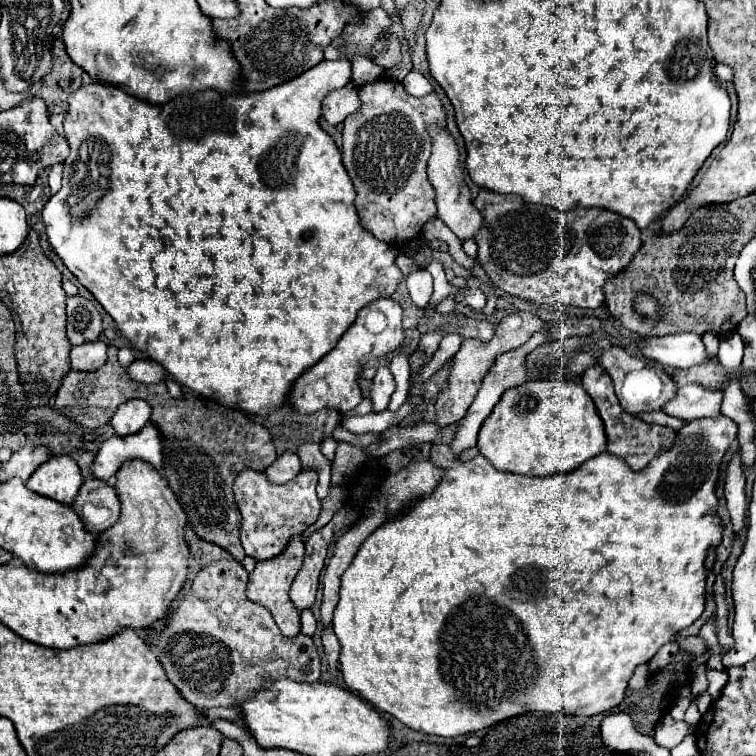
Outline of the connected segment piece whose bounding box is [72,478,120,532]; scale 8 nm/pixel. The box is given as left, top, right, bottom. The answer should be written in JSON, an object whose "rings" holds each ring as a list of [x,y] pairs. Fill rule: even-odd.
{"rings":[[[98,478],[84,480],[82,490],[80,490],[78,498],[74,500],[72,508],[80,516],[84,516],[82,510],[84,510],[84,506],[88,502],[92,502],[92,504],[96,504],[100,508],[106,508],[108,510],[108,518],[104,522],[98,522],[98,524],[86,524],[86,530],[90,530],[90,532],[102,532],[102,530],[114,526],[114,522],[118,522],[118,518],[120,518],[120,498],[118,498],[114,486],[110,486],[104,480],[98,480]]]}

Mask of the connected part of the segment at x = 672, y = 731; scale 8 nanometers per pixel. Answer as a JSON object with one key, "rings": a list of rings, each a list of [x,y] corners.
{"rings":[[[664,716],[658,726],[656,726],[656,734],[654,740],[664,746],[664,748],[674,748],[678,746],[686,736],[694,734],[698,728],[698,724],[686,724],[686,722],[676,722],[670,716]]]}

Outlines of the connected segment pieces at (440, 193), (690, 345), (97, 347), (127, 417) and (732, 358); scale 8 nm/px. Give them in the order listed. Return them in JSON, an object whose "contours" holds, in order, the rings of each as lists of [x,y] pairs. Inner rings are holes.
{"contours":[[[[430,128],[430,134],[432,134],[432,156],[428,160],[428,178],[436,188],[436,206],[438,206],[436,216],[448,228],[452,228],[452,232],[460,240],[474,238],[474,234],[482,228],[482,214],[478,214],[478,208],[472,204],[470,190],[462,178],[462,170],[458,166],[458,148],[454,144],[454,138],[440,128]]],[[[668,334],[650,338],[642,344],[642,352],[644,356],[654,358],[670,368],[692,368],[714,358],[706,352],[702,338],[696,334]]],[[[102,340],[72,346],[72,350],[70,350],[72,368],[80,370],[80,372],[92,372],[92,370],[102,368],[106,362],[106,350],[108,350],[108,344]]],[[[134,398],[118,406],[110,424],[118,436],[128,436],[138,432],[150,420],[150,414],[152,414],[150,404],[146,400]]],[[[734,332],[721,338],[717,358],[722,365],[737,369],[742,363],[743,351],[742,339]]]]}

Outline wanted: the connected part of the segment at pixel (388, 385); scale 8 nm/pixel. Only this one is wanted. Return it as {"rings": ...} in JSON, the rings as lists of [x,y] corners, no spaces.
{"rings":[[[380,366],[376,370],[376,376],[372,380],[372,404],[374,404],[374,412],[382,412],[386,410],[388,406],[388,400],[392,396],[392,392],[396,390],[396,384],[394,384],[394,378],[392,378],[392,372],[388,366]]]}

